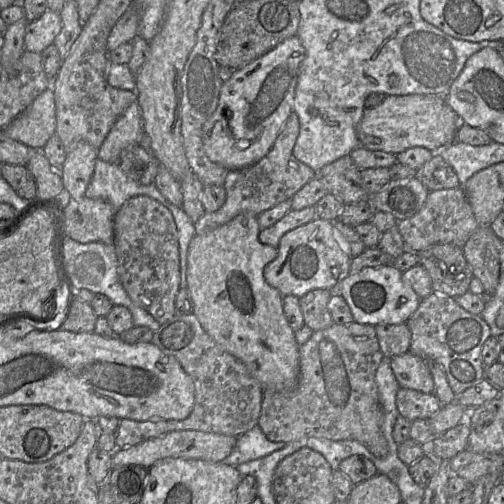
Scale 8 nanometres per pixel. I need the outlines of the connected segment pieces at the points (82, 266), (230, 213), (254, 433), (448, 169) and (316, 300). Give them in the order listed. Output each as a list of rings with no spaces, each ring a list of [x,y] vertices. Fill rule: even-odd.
[[[67,237],[64,242],[64,258],[75,290],[87,289],[94,294],[100,293],[105,295],[113,305],[125,306],[132,314],[134,327],[147,327],[153,332],[160,328],[160,323],[150,313],[137,306],[122,286],[113,243],[90,242],[83,244]]]
[[[292,112],[278,134],[270,151],[256,163],[241,169],[229,170],[225,178],[226,201],[217,211],[206,212],[195,222],[196,233],[204,234],[226,224],[242,213],[259,215],[277,204],[291,200],[306,183],[317,176],[317,173],[299,161],[293,155],[293,147],[299,135],[300,123],[298,116]]]
[[[257,424],[237,438],[233,451],[222,463],[237,467],[244,462],[262,458],[276,450],[283,449],[286,444],[285,442],[268,440]]]
[[[435,153],[428,162],[416,170],[416,177],[428,191],[461,186],[454,169],[439,153]]]
[[[314,289],[299,298],[304,324],[314,331],[325,329],[334,324],[328,309],[328,302],[334,290]]]

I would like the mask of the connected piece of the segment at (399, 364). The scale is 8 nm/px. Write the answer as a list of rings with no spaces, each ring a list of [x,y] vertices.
[[[410,351],[390,358],[390,367],[402,388],[434,392],[434,381],[425,359]]]

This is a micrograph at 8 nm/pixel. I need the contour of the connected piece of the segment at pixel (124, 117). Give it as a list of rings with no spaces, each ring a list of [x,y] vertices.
[[[134,101],[117,119],[98,150],[98,158],[116,163],[120,152],[131,144],[140,144],[144,137],[143,119],[137,101]]]

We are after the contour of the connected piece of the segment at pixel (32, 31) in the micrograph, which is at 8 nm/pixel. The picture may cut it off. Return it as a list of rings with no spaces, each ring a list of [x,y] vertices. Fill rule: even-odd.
[[[47,9],[40,18],[26,24],[25,49],[40,54],[46,47],[53,44],[61,27],[59,13]]]

